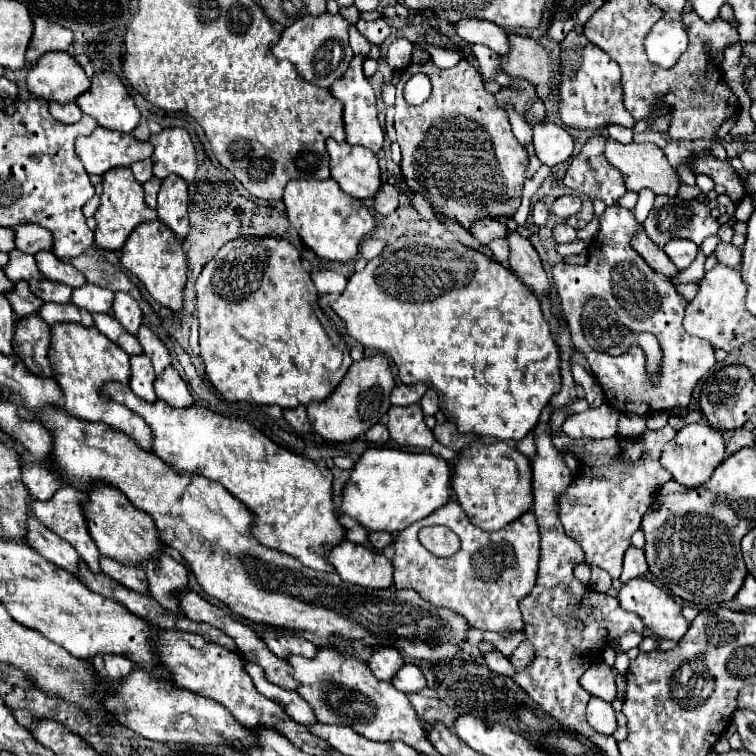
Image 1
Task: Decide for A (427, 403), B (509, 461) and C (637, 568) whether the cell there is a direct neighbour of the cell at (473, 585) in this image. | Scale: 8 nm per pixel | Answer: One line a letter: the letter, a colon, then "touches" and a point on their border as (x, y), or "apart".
A: apart
B: touches (478, 526)
C: apart

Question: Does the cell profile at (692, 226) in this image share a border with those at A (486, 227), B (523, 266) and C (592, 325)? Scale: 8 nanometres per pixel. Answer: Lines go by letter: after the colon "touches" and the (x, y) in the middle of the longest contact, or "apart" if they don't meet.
A: apart
B: apart
C: apart

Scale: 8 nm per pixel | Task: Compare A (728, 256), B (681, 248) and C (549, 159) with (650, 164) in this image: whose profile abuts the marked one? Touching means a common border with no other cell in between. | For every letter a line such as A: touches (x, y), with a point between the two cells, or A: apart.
A: apart
B: apart
C: apart

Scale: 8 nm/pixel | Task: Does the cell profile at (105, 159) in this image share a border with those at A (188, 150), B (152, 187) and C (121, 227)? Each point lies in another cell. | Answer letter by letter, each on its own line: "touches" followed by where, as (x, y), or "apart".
A: touches (152, 146)
B: apart
C: touches (115, 167)

